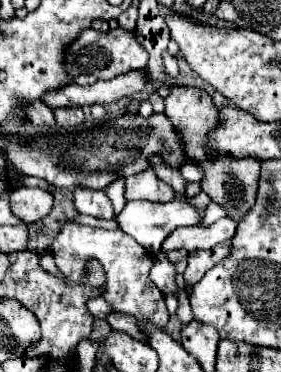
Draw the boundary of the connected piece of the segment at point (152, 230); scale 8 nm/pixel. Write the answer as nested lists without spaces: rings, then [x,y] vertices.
[[[131,200],[125,204],[125,208],[115,216],[115,222],[119,226],[119,230],[123,230],[125,234],[129,236],[135,236],[135,240],[145,246],[151,254],[157,254],[161,250],[161,242],[179,226],[195,226],[199,224],[199,216],[195,212],[193,206],[185,204],[185,202],[177,202],[177,200],[171,200],[171,202],[165,202],[165,204],[159,204],[159,202],[149,202],[149,200]]]

